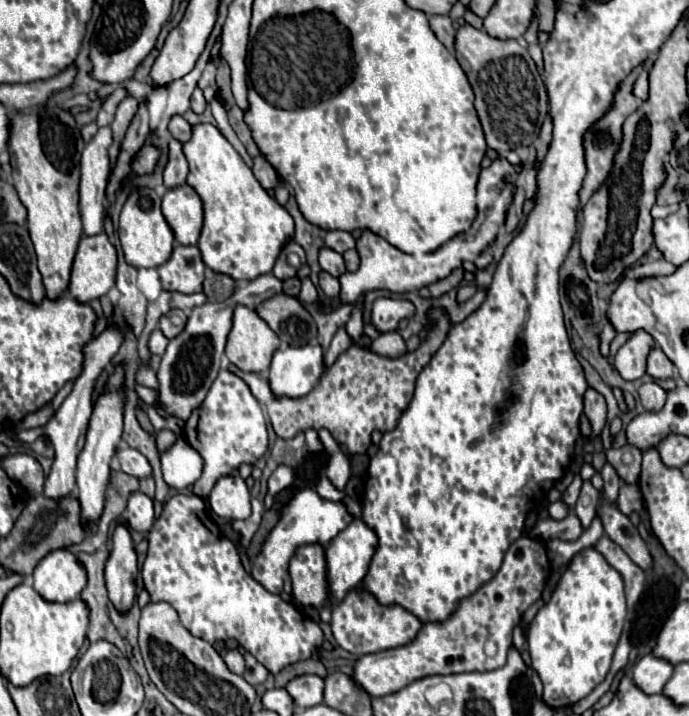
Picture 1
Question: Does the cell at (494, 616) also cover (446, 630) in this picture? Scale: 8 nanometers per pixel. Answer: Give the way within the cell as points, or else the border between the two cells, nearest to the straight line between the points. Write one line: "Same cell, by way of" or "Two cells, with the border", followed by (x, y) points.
Same cell, by way of (489, 606), (453, 623)

